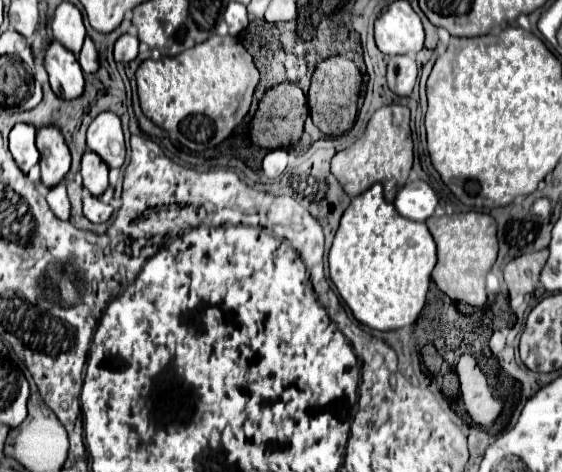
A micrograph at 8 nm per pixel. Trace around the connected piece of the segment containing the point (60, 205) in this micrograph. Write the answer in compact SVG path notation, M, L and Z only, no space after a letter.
M64 182L52 186L52 188L48 190L46 200L48 200L50 210L52 210L58 218L62 218L62 220L68 220L68 218L70 218L70 202L68 202L68 196L66 196L66 186L64 186Z

